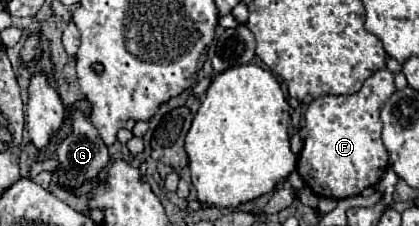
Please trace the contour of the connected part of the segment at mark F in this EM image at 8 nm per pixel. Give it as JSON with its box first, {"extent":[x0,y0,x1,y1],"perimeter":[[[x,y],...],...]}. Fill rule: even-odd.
{"extent":[296,68,394,200],"perimeter":[[[384,68],[374,72],[356,94],[326,94],[308,104],[304,114],[308,138],[304,140],[296,170],[316,196],[336,200],[356,196],[382,178],[388,168],[388,152],[380,138],[380,110],[394,92],[394,74]]]}

